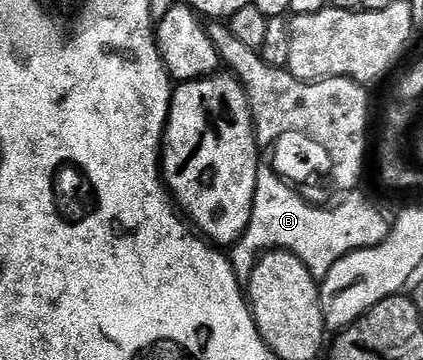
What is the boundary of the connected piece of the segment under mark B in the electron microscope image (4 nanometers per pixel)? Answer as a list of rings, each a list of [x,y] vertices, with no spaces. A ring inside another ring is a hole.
[[[258,165],[249,228],[235,246],[235,251],[241,257],[235,262],[238,271],[252,271],[262,252],[279,249],[289,251],[305,263],[308,270],[328,272],[352,250],[378,246],[389,234],[390,219],[385,219],[365,198],[349,198],[339,203],[334,210],[324,210],[324,205],[310,202],[302,191],[300,194],[297,190],[300,189],[286,182],[274,171],[272,165]]]

